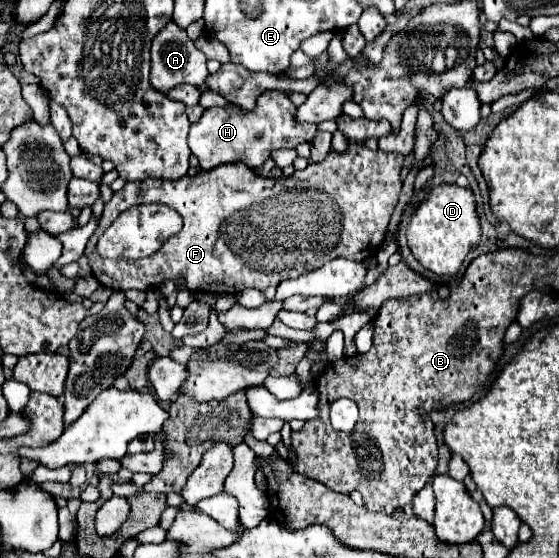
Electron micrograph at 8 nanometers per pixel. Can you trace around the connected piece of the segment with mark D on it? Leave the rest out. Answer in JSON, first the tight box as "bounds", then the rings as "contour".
{"bounds":[406,183,480,275],"contour":[[[442,183],[434,187],[428,199],[410,217],[406,229],[412,255],[436,275],[456,275],[464,257],[480,243],[480,219],[476,213],[476,197],[470,189]]]}

